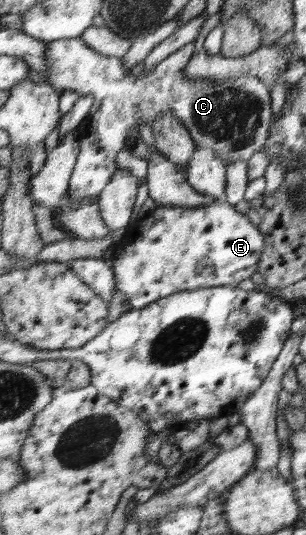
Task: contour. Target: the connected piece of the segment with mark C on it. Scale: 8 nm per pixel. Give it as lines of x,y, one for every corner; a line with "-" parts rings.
80,37
79,38
69,38
69,39
56,39
54,42
48,42
46,47
46,60
48,66
46,67
46,73
41,73
45,76
45,83
51,84
57,91
64,92
67,89
71,91
77,92
79,95
82,94
91,94
94,97
94,102
91,108
91,111
87,114
87,117
83,119
80,125
75,129
77,140
79,141
80,150
76,159
77,165
74,167
73,175
70,178
70,185
68,193
70,193
70,197
72,199
95,199
95,202
99,199
99,195
105,189
106,185
110,182
110,180
114,177
114,173
118,169
117,155
121,153
121,151
127,149
127,140
131,138
131,136
135,136
135,134
139,134
139,120
141,123
145,123
145,125
153,125
154,119
161,114
170,113
170,115
178,116
181,123
185,123
185,126
189,128
190,135
193,137
194,143
197,145
197,149
212,149
217,152
219,156
226,160
226,163
235,163
235,161
249,161
249,158
258,151
263,150
266,146
265,139
269,138
269,123
271,123
271,95
269,95
269,89
263,85
263,81
256,77
243,77
233,78
232,80
221,81
221,80
210,80
210,79
198,79
198,80
190,80
186,78
183,74
183,68
190,62
191,55
194,54
194,42
188,43
168,55
162,62
157,63
157,65
153,68
152,71
141,72
138,76
134,76
131,73
127,73
126,67
124,67
124,63
122,62
122,58
117,56
108,56
103,54
102,52
95,51
94,48
89,47

